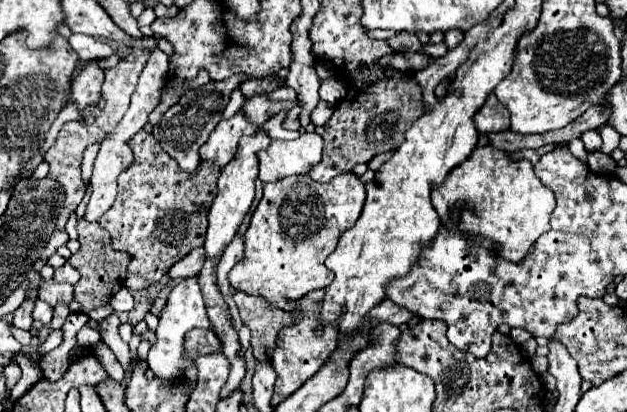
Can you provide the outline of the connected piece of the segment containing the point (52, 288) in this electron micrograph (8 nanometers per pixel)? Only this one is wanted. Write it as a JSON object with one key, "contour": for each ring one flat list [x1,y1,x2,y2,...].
{"contour":[[52,279,42,281,36,291,38,291,38,299,50,303,52,307,54,307,56,303,70,303,70,301,74,299,70,285,66,285,66,283,56,283,56,281,52,281]]}

